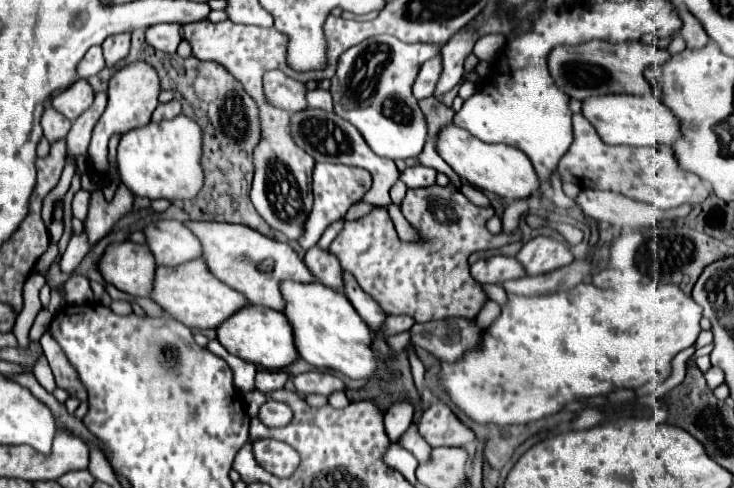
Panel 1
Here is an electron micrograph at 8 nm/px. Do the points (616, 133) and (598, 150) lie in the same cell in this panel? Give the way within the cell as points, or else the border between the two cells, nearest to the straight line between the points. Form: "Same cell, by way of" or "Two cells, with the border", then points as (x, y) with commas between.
Two cells, with the border (582, 112), (587, 117), (587, 120), (593, 124), (603, 142), (607, 144), (629, 146), (667, 144), (667, 146), (673, 147)

